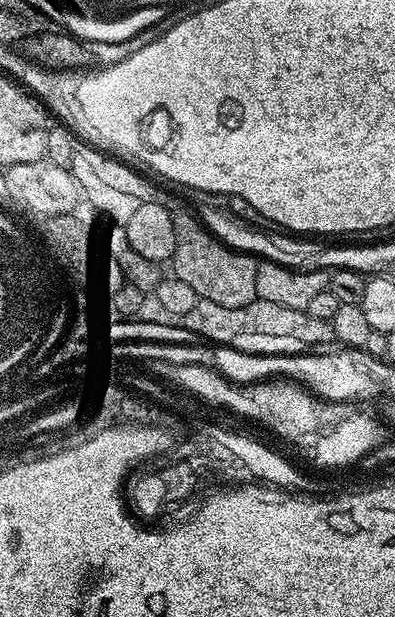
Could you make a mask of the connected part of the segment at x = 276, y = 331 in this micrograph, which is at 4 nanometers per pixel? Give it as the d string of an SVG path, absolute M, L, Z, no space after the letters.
M199 299L190 312L178 318L179 325L192 332L197 339L212 342L216 346L238 348L247 354L276 354L276 340L272 338L294 338L296 344L306 344L310 340L310 322L306 320L307 310L282 308L282 304L270 304L259 300L246 304L242 308L222 308L222 304L214 304L214 300Z

